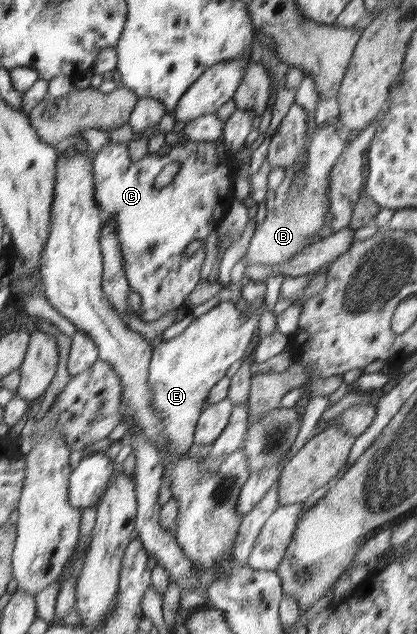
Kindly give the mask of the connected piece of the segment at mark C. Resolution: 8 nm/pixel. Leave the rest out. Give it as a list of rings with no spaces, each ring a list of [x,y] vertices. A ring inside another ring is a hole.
[[[220,136],[216,142],[187,139],[186,143],[176,144],[164,156],[148,154],[136,161],[129,156],[127,144],[109,142],[98,152],[93,152],[91,160],[101,228],[114,216],[128,285],[142,298],[137,316],[145,322],[157,320],[183,306],[187,296],[199,284],[205,248],[188,257],[183,255],[183,250],[194,240],[205,242],[237,200],[234,179],[238,167],[233,163],[234,156],[226,151]],[[171,162],[181,162],[179,172],[169,184],[155,188],[155,178]]]

